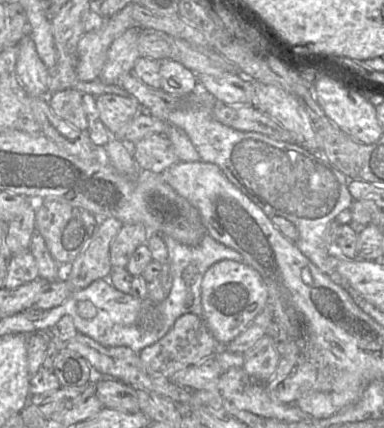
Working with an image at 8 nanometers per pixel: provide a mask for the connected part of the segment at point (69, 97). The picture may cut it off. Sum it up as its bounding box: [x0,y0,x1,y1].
[48,89,88,131]

